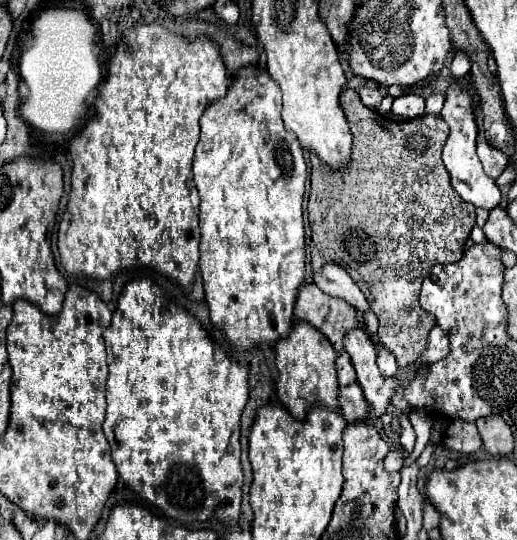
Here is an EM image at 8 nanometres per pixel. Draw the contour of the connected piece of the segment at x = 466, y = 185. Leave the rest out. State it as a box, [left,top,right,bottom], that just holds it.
[442,82,500,210]

